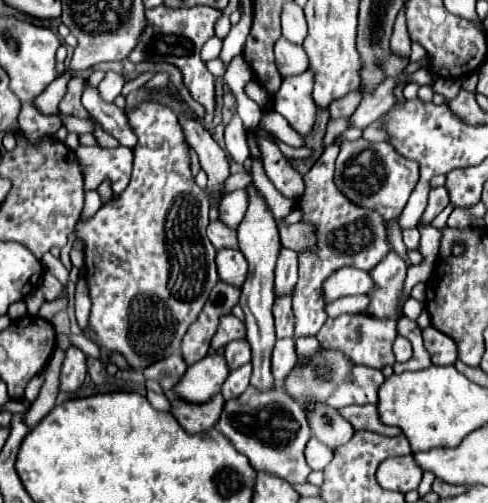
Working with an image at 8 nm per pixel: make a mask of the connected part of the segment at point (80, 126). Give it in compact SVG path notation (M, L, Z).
M58 113L62 125L66 127L66 131L70 133L92 133L94 131L94 125L90 121L84 121L84 119L78 119L74 115L62 115Z

